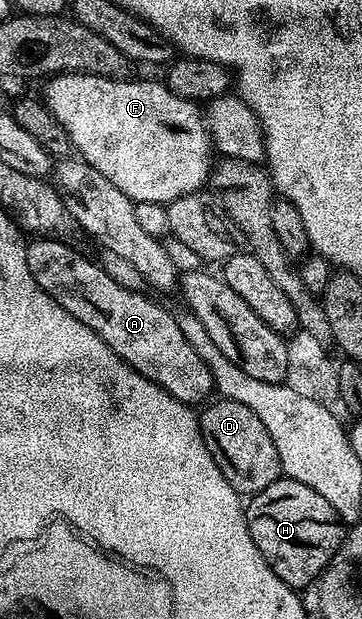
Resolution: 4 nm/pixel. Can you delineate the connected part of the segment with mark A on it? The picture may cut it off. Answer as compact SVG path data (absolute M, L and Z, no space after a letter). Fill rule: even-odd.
M38 236L33 241L31 246L29 243L25 247L24 257L36 284L62 303L76 320L88 324L88 328L92 328L92 332L96 332L96 336L100 336L100 340L104 340L104 344L108 344L108 348L119 354L132 369L140 372L140 376L187 404L205 403L215 393L208 364L200 360L196 348L192 348L184 332L180 332L177 317L173 313L170 315L156 299L149 298L154 296L128 289L98 269L97 261L90 259L89 262L80 251L54 242L58 240L53 237Z

